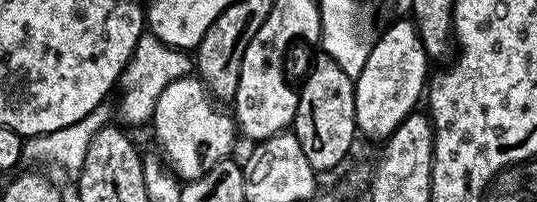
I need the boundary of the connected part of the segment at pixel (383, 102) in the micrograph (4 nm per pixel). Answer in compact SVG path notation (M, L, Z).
M404 18L387 29L380 31L375 37L375 45L369 50L369 58L365 58L365 66L359 76L354 77L356 94L356 126L360 137L368 136L371 140L386 141L405 122L405 118L420 107L425 96L425 89L429 84L429 57L423 49L419 32L410 19Z

